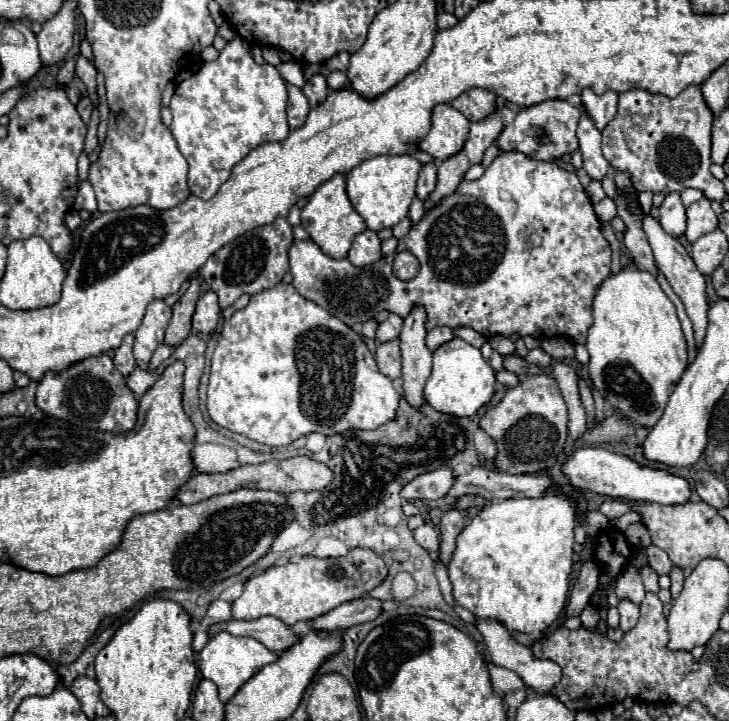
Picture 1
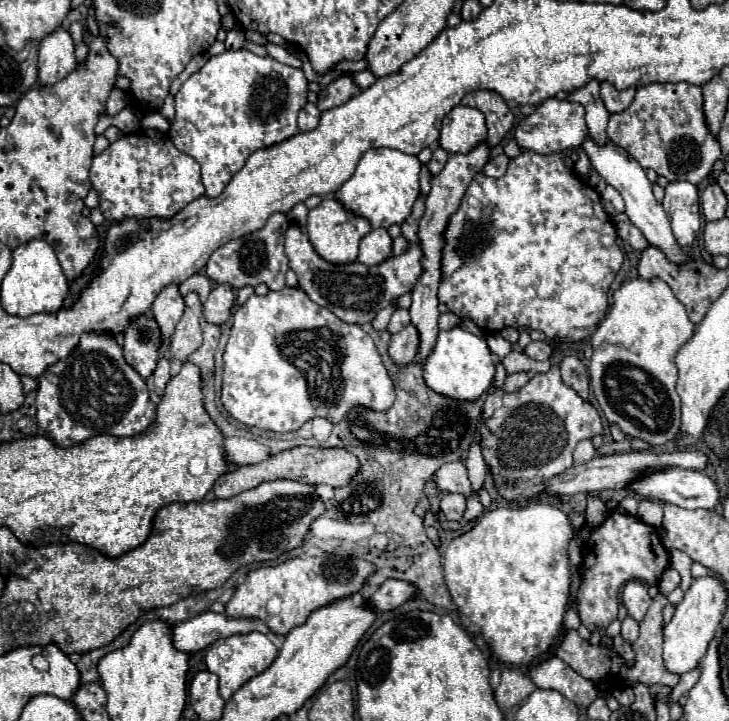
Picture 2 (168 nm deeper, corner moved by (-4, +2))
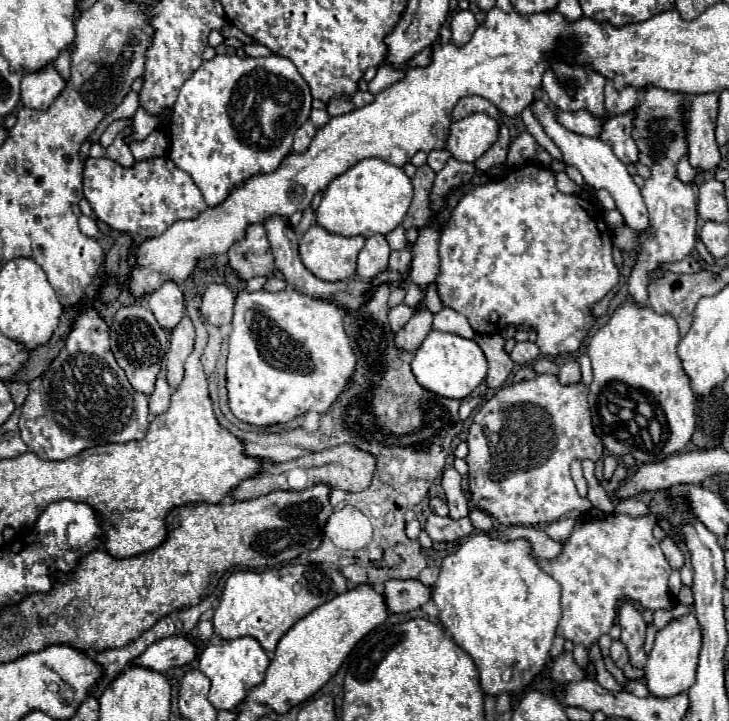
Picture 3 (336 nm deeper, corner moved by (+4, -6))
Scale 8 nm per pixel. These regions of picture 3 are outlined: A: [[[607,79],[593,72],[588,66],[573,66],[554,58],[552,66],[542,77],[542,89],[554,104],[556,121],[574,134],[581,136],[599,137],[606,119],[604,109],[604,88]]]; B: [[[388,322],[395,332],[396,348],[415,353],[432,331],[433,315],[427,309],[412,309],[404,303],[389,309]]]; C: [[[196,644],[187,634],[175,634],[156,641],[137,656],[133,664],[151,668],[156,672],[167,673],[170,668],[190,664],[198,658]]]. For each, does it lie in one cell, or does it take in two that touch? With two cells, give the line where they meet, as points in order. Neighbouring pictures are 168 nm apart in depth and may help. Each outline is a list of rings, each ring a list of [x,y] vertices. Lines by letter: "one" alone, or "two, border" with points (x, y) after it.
A: two, border (557, 109), (584, 109), (598, 117), (605, 117)
B: two, border (415, 309), (409, 319), (395, 333)
C: one

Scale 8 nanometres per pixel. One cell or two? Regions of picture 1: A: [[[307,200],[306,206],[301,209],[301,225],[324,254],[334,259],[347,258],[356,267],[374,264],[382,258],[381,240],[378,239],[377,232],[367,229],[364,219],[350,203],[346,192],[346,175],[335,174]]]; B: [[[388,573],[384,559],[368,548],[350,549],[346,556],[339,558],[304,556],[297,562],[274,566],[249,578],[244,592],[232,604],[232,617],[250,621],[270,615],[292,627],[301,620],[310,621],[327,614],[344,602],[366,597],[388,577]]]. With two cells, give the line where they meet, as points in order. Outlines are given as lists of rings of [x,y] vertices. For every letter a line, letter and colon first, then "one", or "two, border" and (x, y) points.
A: two, border (366, 229), (361, 231), (351, 241), (347, 257)
B: one

